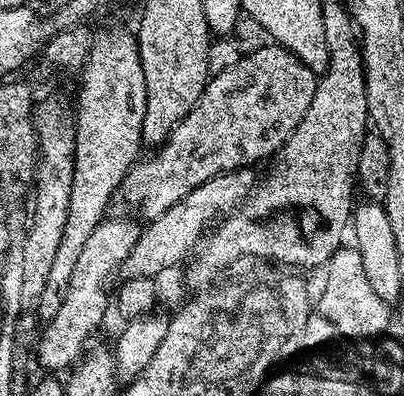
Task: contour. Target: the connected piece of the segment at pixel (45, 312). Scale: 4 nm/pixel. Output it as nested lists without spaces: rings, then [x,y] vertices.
[[[116,26],[113,30],[104,30],[101,34],[97,33],[92,39],[92,47],[88,53],[88,59],[84,62],[84,69],[79,71],[78,78],[80,78],[80,107],[75,107],[74,121],[76,124],[76,147],[72,155],[74,156],[74,176],[70,184],[70,208],[66,216],[66,224],[62,228],[62,240],[58,244],[58,252],[54,252],[54,260],[50,267],[50,276],[46,276],[46,288],[42,288],[42,296],[38,300],[38,308],[36,309],[37,319],[41,323],[46,323],[58,313],[58,307],[62,304],[62,300],[66,300],[66,292],[70,289],[70,276],[74,272],[74,267],[78,260],[78,256],[82,253],[82,244],[86,244],[86,239],[90,237],[90,232],[94,232],[94,228],[98,228],[98,224],[104,221],[106,215],[109,213],[108,205],[112,202],[112,197],[117,197],[118,191],[124,178],[136,165],[138,159],[141,157],[142,143],[144,137],[142,136],[142,120],[146,116],[146,72],[142,72],[142,60],[140,59],[140,49],[136,43],[135,33],[131,29],[123,30],[122,27]]]

